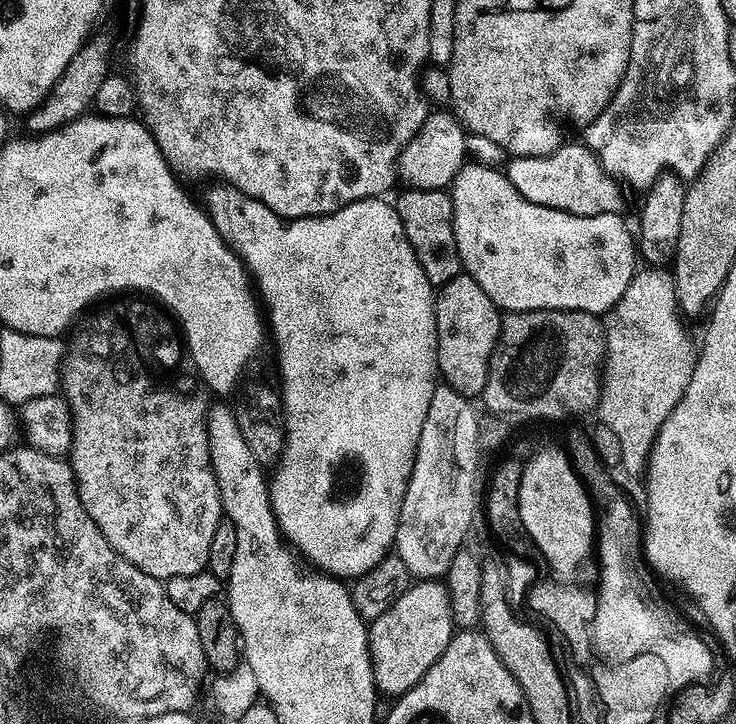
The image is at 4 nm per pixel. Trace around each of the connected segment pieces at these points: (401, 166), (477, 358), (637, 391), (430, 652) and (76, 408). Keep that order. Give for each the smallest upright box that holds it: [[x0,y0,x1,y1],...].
[[398,110,468,190],[436,274,502,397],[594,266,697,477],[368,579,454,698],[60,360,222,581]]

